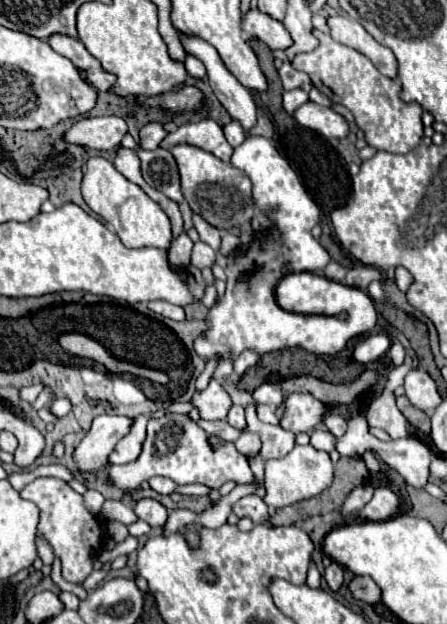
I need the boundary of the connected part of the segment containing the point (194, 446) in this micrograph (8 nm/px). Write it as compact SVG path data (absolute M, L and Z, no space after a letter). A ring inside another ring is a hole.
M165 415L161 419L151 419L147 423L147 439L143 443L141 455L133 463L125 463L125 465L111 465L109 463L105 467L107 485L117 487L123 493L131 493L131 491L139 489L139 485L143 481L149 481L155 475L167 477L167 479L175 481L177 485L203 483L211 489L219 489L227 481L235 481L235 483L251 483L253 481L253 473L249 469L247 457L241 455L233 443L223 443L223 447L211 449L207 445L207 433L201 427L197 427L195 421L189 421L183 415ZM171 425L181 429L181 433L177 435L177 445L171 453L159 453L159 447L155 441L159 441L159 435L163 435L163 429L169 429Z

